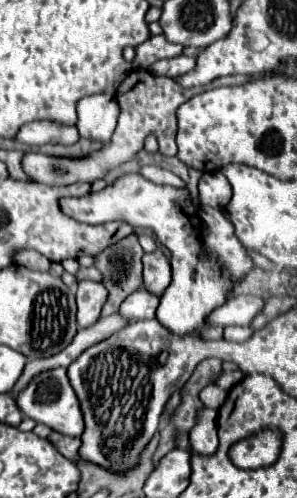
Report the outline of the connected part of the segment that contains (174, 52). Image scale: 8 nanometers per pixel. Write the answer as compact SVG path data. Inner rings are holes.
M154 35L148 41L144 41L142 45L136 47L136 57L132 61L132 65L136 69L148 69L152 63L156 63L158 59L164 57L178 57L182 53L182 45L174 45L168 43L164 39L164 35Z

